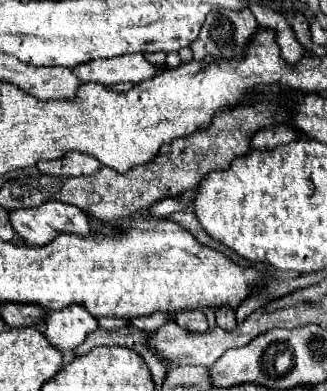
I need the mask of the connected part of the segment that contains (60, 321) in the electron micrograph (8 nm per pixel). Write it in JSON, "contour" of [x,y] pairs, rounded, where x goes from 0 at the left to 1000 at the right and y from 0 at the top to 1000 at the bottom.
{"contour":[[[214,780],[190,795],[153,795],[141,811],[135,857],[159,882],[171,882],[183,898],[220,898],[275,847],[300,841],[300,816],[287,816],[257,785]]]}

